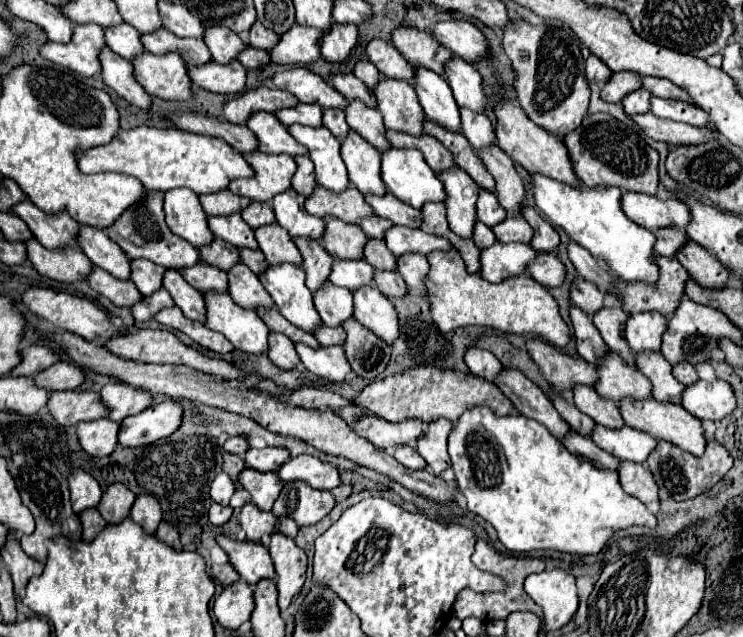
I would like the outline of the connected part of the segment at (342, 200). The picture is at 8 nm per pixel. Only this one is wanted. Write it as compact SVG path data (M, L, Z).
M315 186L313 194L305 200L305 210L323 218L333 214L349 224L359 224L361 216L373 214L373 208L369 208L363 194L355 186L349 186L343 192L329 192L323 186Z

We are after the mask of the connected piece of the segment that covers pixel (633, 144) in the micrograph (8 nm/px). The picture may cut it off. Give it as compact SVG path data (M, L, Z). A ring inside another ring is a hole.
M605 112L587 114L579 128L563 136L563 144L569 150L575 176L585 186L609 184L609 186L621 188L623 192L641 192L641 194L655 194L659 188L657 150L651 148L641 138L639 132L619 122L611 114L605 114Z

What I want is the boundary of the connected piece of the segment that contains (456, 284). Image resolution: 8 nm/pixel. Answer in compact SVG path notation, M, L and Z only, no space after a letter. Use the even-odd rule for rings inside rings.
M455 248L447 252L429 252L429 274L425 276L429 310L433 322L441 332L449 332L461 326L491 326L501 332L513 334L535 334L551 344L565 348L569 342L569 328L559 314L555 298L547 292L545 286L537 284L531 276L519 274L509 276L497 284L491 284L481 278L481 274L469 274L465 264Z

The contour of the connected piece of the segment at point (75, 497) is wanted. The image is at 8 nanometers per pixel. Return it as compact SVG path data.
M75 468L69 476L69 488L71 488L71 500L73 500L73 510L81 512L87 508L95 508L101 500L101 486L99 482L85 470Z

